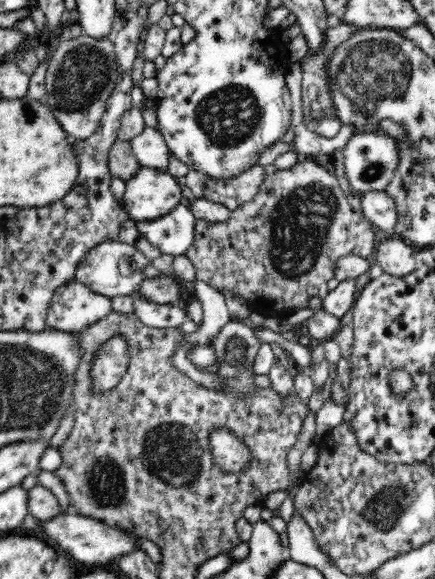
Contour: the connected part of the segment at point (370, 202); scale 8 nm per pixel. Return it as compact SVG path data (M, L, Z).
M371 191L361 197L361 213L379 231L389 235L397 223L396 202L384 191Z

